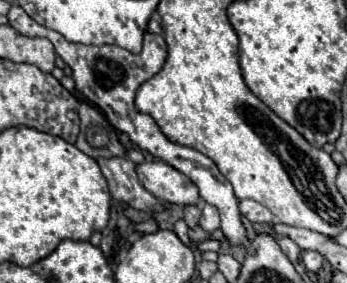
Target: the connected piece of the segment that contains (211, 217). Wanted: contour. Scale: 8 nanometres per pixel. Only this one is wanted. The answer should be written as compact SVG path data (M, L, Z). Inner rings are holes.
M205 204L205 206L203 206L203 216L201 216L201 220L199 220L199 226L201 226L205 232L209 232L209 234L219 228L219 212L217 212L215 206L211 206L211 204Z

